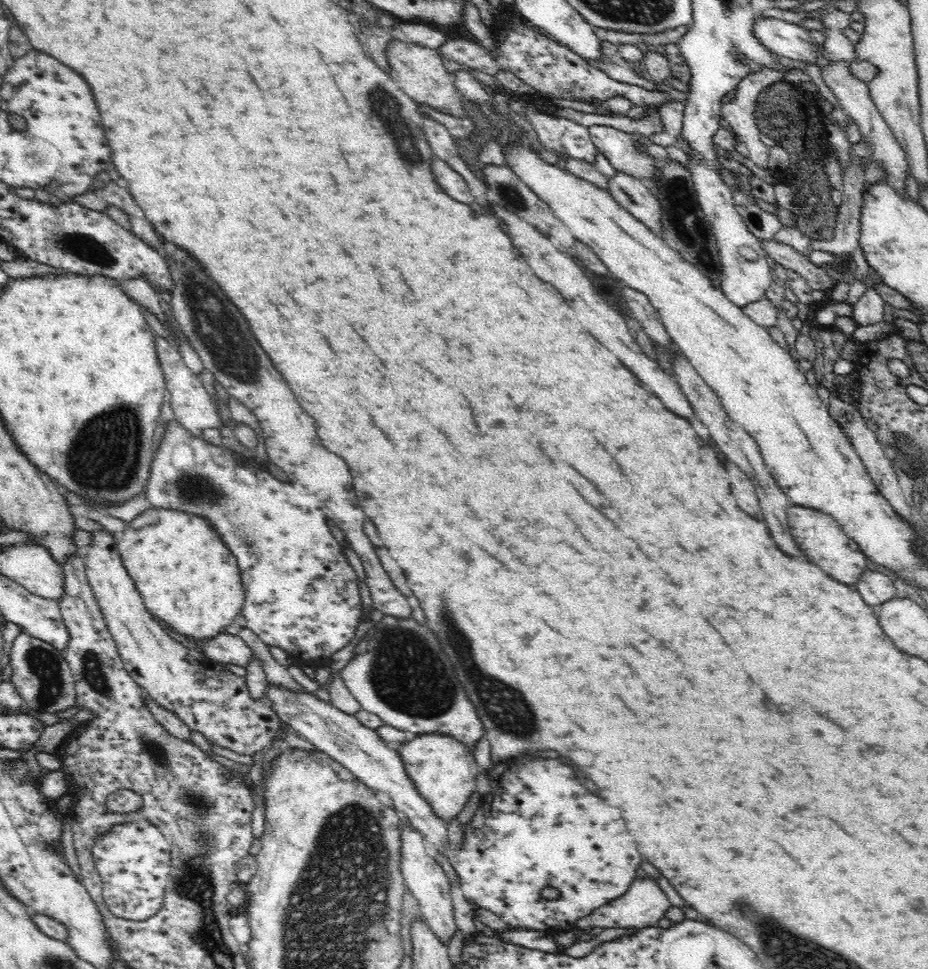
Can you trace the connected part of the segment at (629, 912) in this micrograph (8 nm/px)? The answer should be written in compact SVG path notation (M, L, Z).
M638 877L630 885L628 892L609 902L606 906L597 908L591 915L580 919L575 927L580 926L588 930L590 926L602 926L602 928L627 929L642 925L656 925L657 921L665 919L670 912L676 911L676 907L670 903L666 893L662 890L656 878Z

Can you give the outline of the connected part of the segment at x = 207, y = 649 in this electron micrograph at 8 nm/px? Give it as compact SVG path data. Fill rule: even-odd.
M237 634L218 635L213 639L196 641L183 639L183 643L196 649L197 654L208 656L213 662L245 667L253 658L252 649Z

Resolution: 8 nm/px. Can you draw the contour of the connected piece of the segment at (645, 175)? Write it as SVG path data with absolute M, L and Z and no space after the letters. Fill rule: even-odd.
M610 126L587 128L595 147L620 172L651 183L658 171L656 160L638 151L632 136Z

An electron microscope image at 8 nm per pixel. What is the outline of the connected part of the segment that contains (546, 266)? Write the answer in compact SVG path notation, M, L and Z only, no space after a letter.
M496 203L493 204L493 212L495 212L498 219L502 219L506 225L510 225L508 229L512 232L508 236L514 243L514 247L517 247L524 254L526 262L538 274L538 278L548 280L550 284L554 284L554 287L562 293L562 296L573 309L576 318L585 330L599 338L607 350L610 350L638 380L642 380L644 384L650 386L652 392L662 400L662 404L670 412L674 412L674 414L678 414L678 416L682 416L682 418L686 418L690 422L698 421L699 418L697 418L693 406L688 400L689 396L686 396L686 393L681 389L681 384L673 376L666 374L654 355L648 356L642 351L642 348L640 348L640 345L630 332L627 320L602 298L600 292L596 290L596 286L592 284L590 278L584 273L583 268L576 264L571 252L562 249L558 250L546 235L542 235L534 226L527 224L516 214L502 209Z

